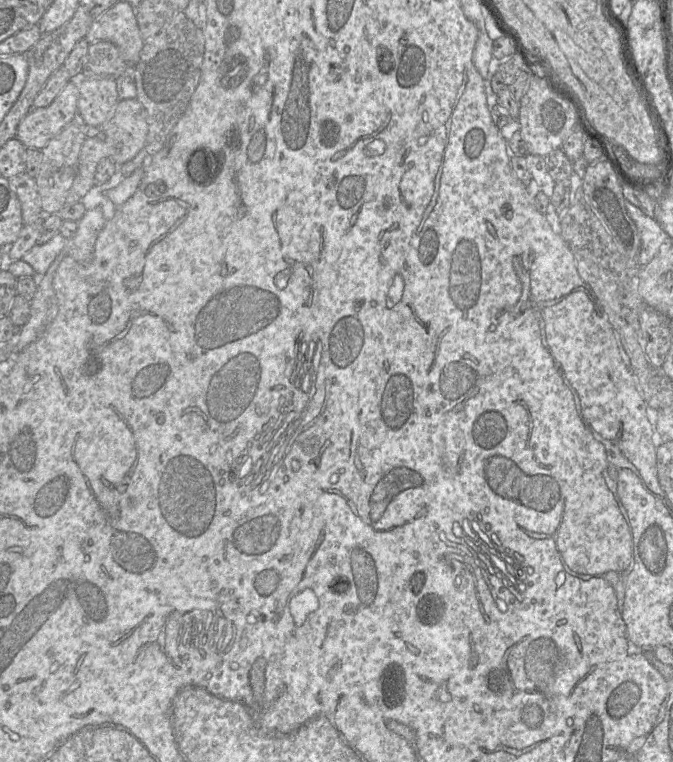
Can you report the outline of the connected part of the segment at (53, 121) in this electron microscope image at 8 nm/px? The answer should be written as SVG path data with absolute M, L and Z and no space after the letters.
M72 79L49 106L29 111L18 125L16 138L26 148L43 149L72 122L77 102L78 79Z

